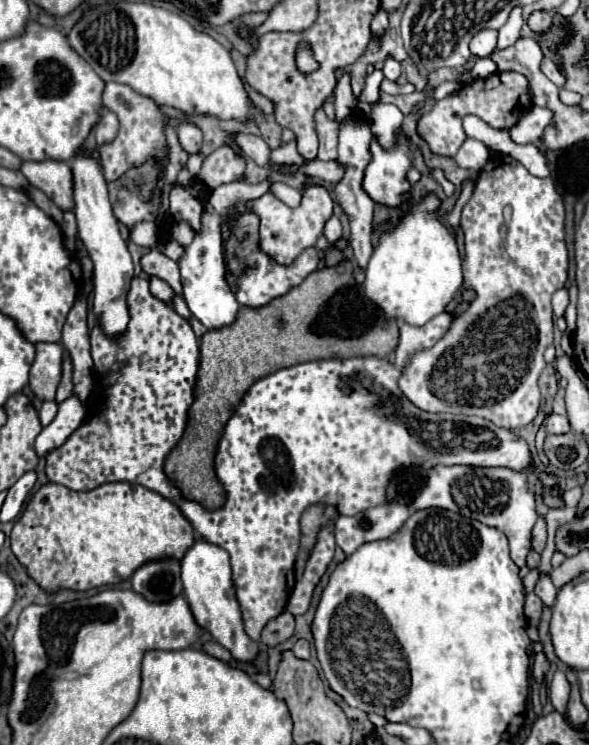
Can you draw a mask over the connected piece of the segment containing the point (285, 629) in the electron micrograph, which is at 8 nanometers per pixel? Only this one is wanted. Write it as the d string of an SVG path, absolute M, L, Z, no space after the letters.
M287 610L283 614L279 614L277 618L273 618L265 628L263 628L263 634L261 634L261 640L265 644L279 644L287 638L291 638L293 634L293 628L295 628L295 620L293 620L293 614L289 614Z

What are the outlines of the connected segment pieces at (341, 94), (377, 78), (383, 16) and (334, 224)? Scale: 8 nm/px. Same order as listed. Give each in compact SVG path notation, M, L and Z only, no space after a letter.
M343 76L337 82L335 88L335 112L337 112L337 122L341 122L345 116L349 116L353 112L357 104L357 98L351 94L351 86L349 86L349 76Z
M373 70L369 76L367 76L367 82L365 82L365 90L361 94L361 98L365 102L373 102L379 94L379 84L383 80L383 72L381 70Z
M379 8L379 10L377 10L377 14L373 16L371 30L373 30L373 34L377 34L377 36L379 36L387 26L389 26L389 22L387 22L387 12L385 12L383 8Z
M337 216L329 218L329 222L325 222L325 234L323 236L327 238L329 244L335 244L341 238L341 232L343 232L343 228L341 228L341 222Z

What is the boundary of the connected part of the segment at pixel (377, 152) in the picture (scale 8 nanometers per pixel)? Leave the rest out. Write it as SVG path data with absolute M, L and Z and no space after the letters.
M399 132L397 146L393 150L383 150L375 140L371 142L373 160L369 162L363 178L365 192L377 202L391 208L401 206L407 200L409 180L407 170L411 168L409 160L409 142Z

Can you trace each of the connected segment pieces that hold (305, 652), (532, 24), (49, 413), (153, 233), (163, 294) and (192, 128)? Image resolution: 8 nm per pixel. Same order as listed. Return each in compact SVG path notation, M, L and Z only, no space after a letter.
M305 638L297 640L297 642L295 642L295 646L293 646L293 654L295 654L297 658L309 660L309 656L311 656L311 646L309 646L309 640L305 640Z
M535 10L535 12L531 12L529 18L527 18L527 26L533 32L541 32L541 30L545 30L545 26L541 26L541 24L551 24L549 12L547 10Z
M43 402L41 410L39 410L39 418L41 418L41 424L47 426L57 414L57 402Z
M139 222L129 228L129 239L144 248L151 248L158 243L158 228L155 222Z
M151 276L151 278L149 278L149 290L151 290L151 294L153 294L155 298L159 298L159 300L163 300L163 302L167 302L167 304L173 304L175 292L171 290L171 286L169 286L165 280L159 280L157 276Z
M191 122L179 124L179 142L189 154L197 154L201 150L201 140L203 140L203 134L195 124Z

